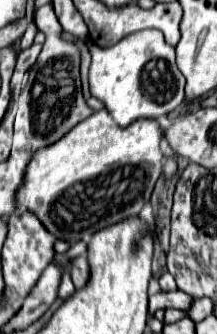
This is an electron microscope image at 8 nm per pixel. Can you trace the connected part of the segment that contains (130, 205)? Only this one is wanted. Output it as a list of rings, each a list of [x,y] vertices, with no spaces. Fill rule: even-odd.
[[[105,109],[95,111],[91,117],[87,117],[87,121],[81,121],[75,125],[75,129],[71,129],[71,133],[55,141],[55,145],[49,145],[31,157],[23,185],[19,185],[17,211],[35,213],[43,227],[55,235],[55,239],[63,239],[71,245],[77,241],[89,241],[99,229],[139,215],[143,205],[151,199],[153,187],[161,177],[163,167],[163,153],[159,147],[161,139],[163,129],[153,119],[139,119],[131,123],[131,127],[121,129],[111,121],[111,115]]]

